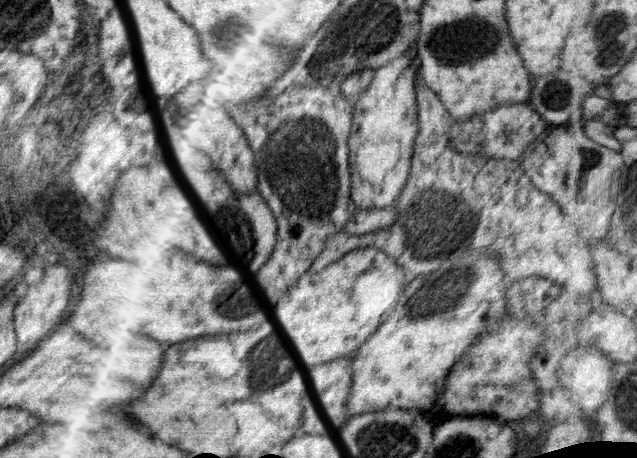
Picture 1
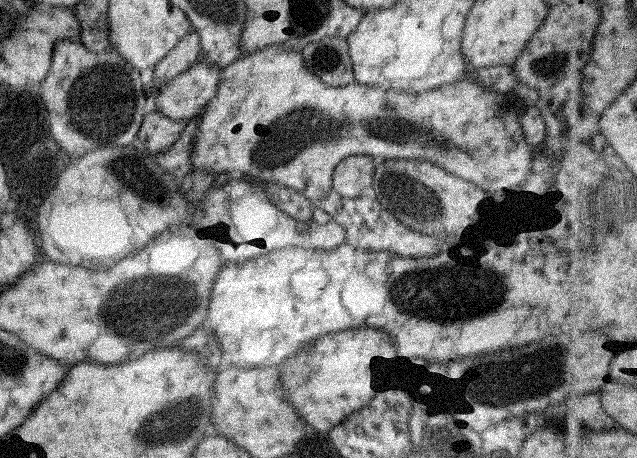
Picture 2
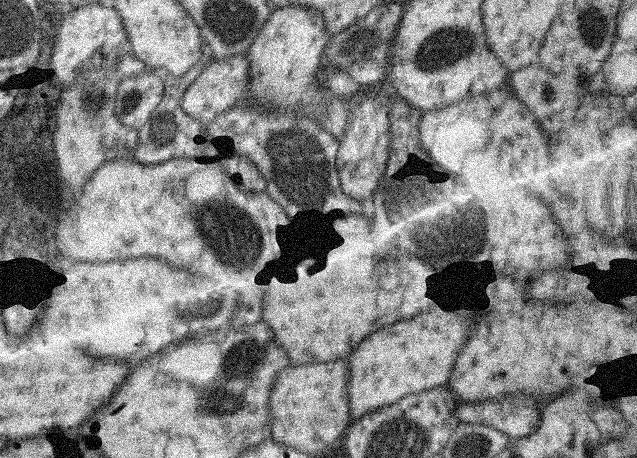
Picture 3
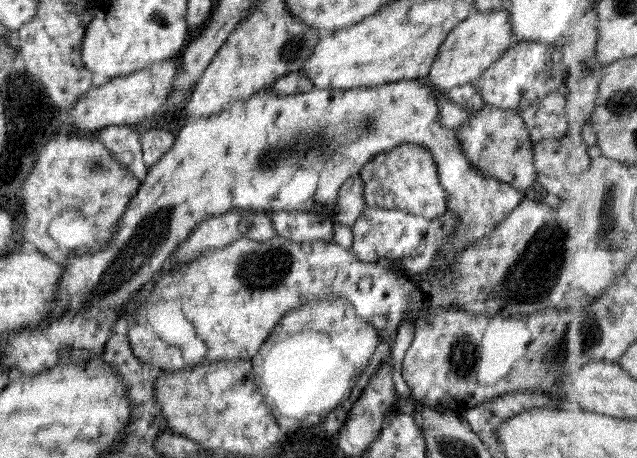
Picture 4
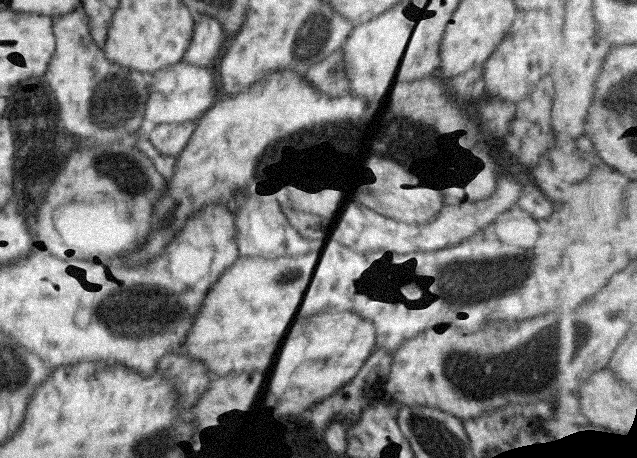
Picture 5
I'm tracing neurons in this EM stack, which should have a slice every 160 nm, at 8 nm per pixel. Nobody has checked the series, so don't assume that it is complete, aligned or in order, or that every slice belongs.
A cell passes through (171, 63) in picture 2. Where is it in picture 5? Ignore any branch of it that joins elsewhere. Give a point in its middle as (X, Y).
(208, 36)

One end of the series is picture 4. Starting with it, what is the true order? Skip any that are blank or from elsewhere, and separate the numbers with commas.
4, 5, 2, 3, 1

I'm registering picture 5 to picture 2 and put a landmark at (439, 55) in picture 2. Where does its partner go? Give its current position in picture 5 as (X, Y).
(432, 49)

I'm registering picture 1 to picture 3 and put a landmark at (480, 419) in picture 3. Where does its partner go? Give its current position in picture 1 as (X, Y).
(456, 426)

